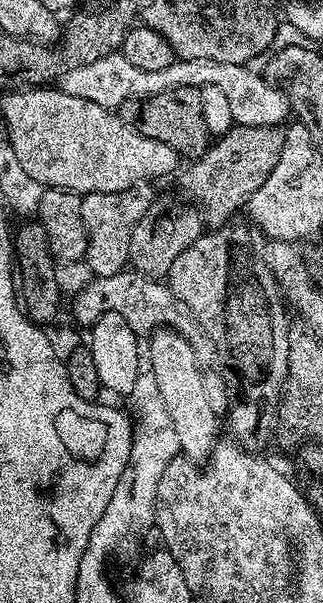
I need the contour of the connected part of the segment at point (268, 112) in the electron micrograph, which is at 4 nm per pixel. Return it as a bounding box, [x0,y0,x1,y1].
[59,52,291,126]

